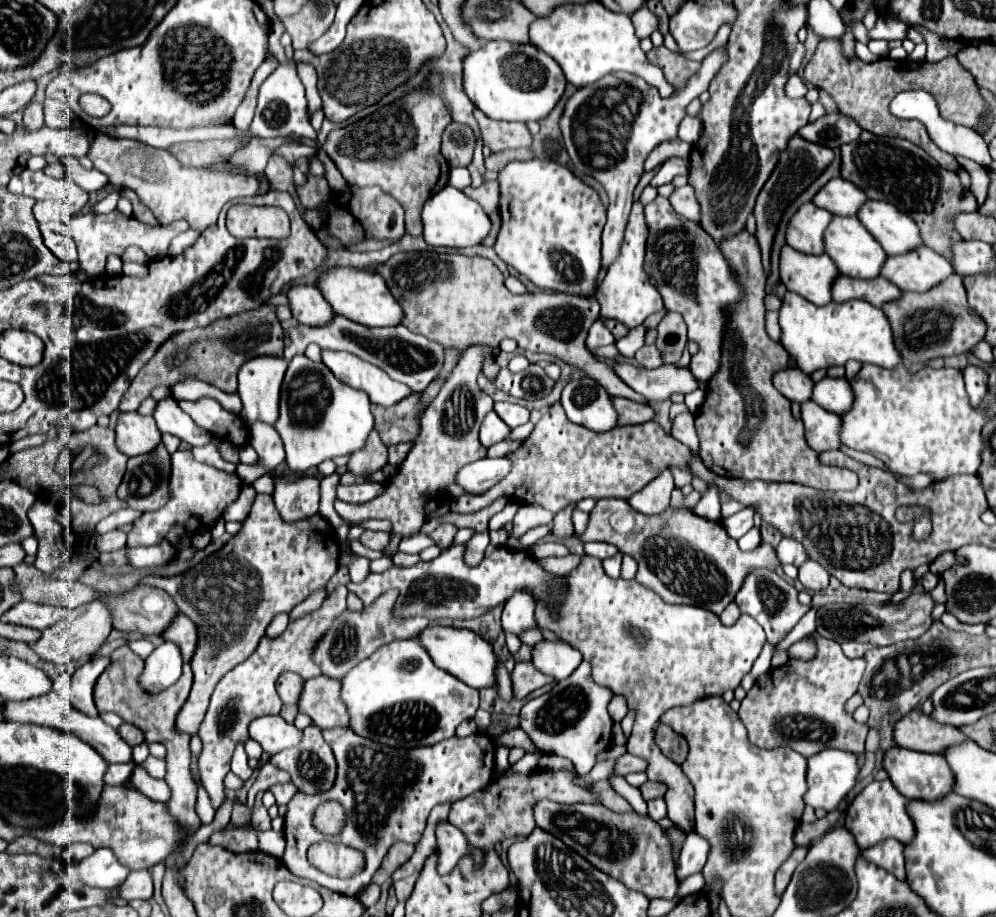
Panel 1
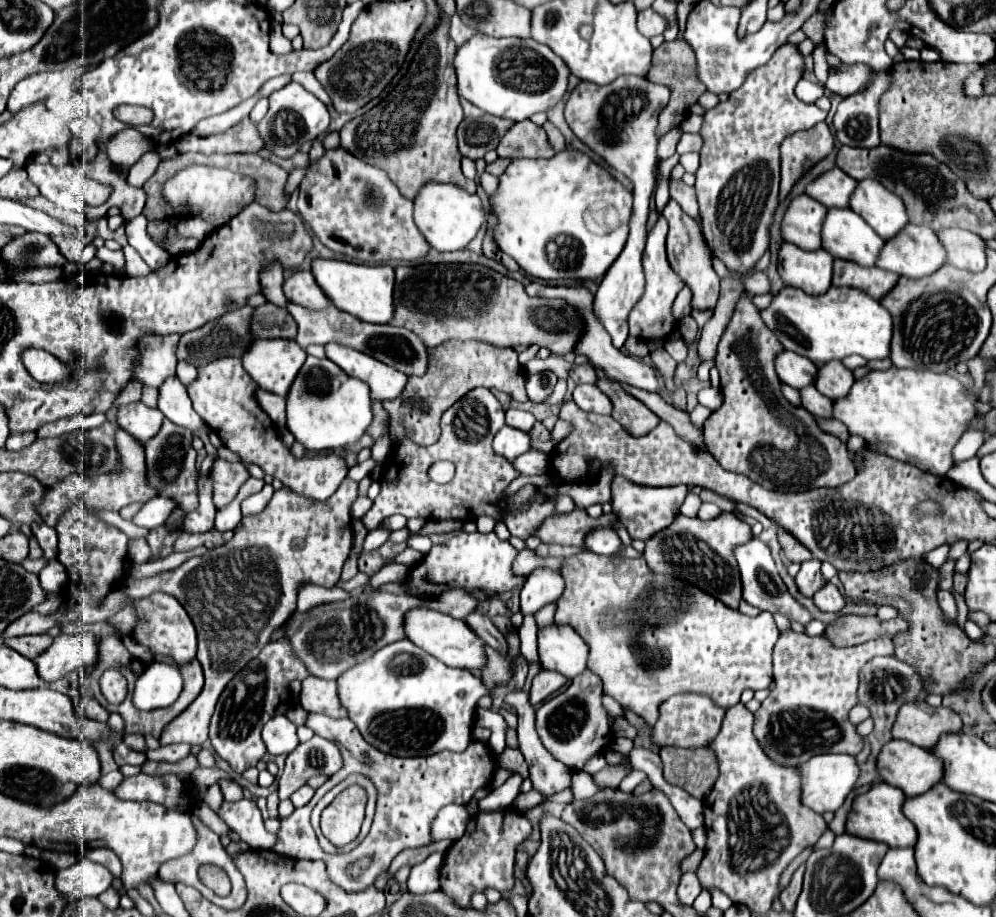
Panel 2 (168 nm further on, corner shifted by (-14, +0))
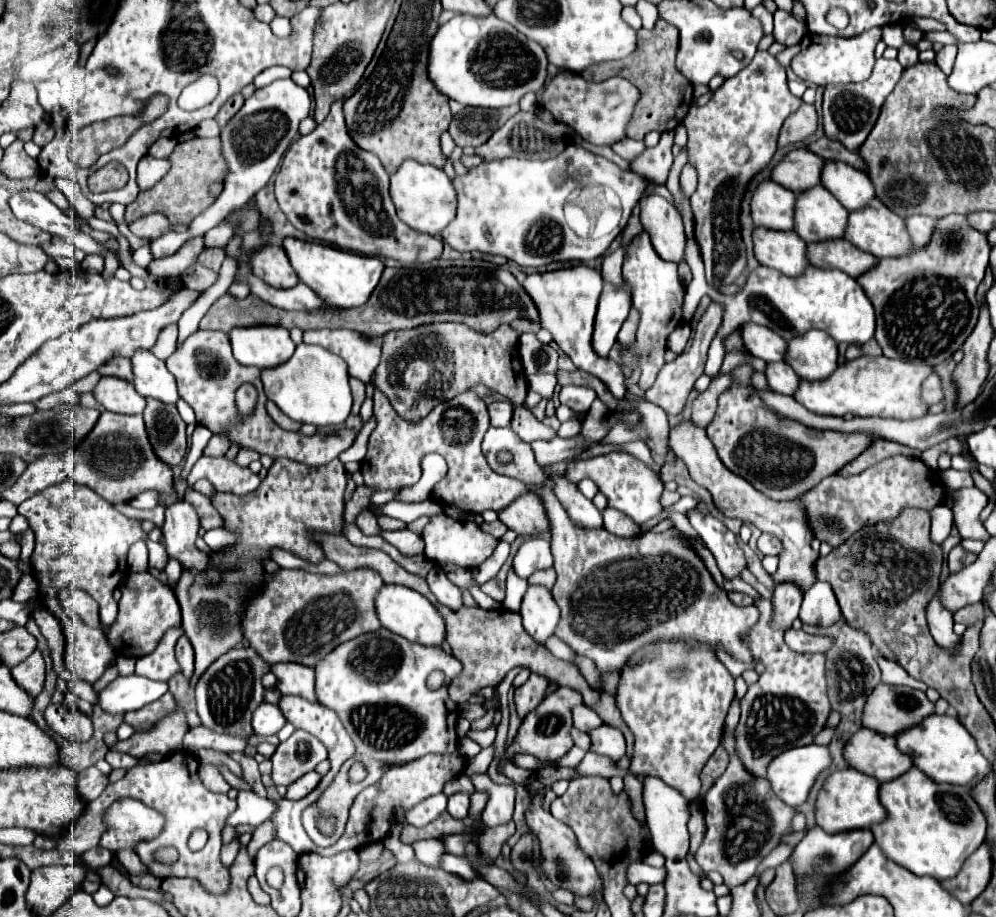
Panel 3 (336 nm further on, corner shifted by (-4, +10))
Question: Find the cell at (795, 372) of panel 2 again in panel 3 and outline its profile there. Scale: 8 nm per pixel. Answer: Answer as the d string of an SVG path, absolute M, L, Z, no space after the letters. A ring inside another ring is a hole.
M742 324L742 344L744 348L756 356L762 358L764 362L778 362L784 360L784 348L786 348L786 340L782 340L776 332L772 332L770 328L764 328L760 324Z

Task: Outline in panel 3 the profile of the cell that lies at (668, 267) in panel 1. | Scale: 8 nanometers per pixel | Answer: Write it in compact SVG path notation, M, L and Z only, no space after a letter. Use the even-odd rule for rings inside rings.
M658 194L644 196L640 200L640 222L650 234L652 246L664 260L684 260L684 226L674 204Z

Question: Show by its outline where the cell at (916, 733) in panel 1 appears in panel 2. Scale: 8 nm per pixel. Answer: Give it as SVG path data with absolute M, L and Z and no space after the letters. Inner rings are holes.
M908 702L898 710L894 722L896 740L906 740L924 750L932 750L944 734L962 734L962 720L950 708L932 708L926 702Z

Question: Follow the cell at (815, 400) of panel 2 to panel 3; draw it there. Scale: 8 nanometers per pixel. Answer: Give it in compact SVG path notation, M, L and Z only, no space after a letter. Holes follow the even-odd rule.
M768 362L766 380L774 392L788 394L788 396L792 396L792 392L796 392L798 382L800 382L796 372L792 372L792 368L788 368L788 364L784 364L784 362Z

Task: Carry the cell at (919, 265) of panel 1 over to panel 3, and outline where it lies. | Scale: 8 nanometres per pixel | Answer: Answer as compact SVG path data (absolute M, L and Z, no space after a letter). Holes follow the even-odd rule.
M870 200L864 208L848 214L848 224L844 230L844 238L852 242L856 248L874 254L876 258L888 258L888 256L904 256L904 252L910 252L914 248L912 240L908 240L908 232L904 228L904 220L896 216L892 210L888 210L880 200Z

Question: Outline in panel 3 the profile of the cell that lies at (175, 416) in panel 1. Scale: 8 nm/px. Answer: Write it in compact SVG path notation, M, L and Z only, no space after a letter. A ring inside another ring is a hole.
M140 348L130 358L130 362L134 374L134 388L138 394L146 398L156 398L160 402L178 402L180 396L176 390L176 380L162 360L158 360L152 352Z

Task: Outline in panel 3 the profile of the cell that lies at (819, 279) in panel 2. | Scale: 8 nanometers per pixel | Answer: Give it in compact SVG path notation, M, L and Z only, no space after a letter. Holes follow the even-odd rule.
M752 230L754 256L762 266L776 268L786 276L800 276L808 268L806 244L794 230Z

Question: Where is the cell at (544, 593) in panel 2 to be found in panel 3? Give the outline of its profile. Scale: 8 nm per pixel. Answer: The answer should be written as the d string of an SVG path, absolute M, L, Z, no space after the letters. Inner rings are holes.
M544 538L526 540L514 556L514 570L520 578L530 578L532 572L552 566L550 542Z

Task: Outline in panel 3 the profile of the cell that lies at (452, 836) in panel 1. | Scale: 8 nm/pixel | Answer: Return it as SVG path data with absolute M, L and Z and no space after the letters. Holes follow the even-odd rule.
M434 794L434 796L424 798L422 802L418 802L414 808L410 808L410 810L406 812L406 814L408 814L408 816L406 816L408 824L418 826L418 828L430 824L430 822L436 820L442 812L446 812L446 802L448 802L448 798L446 798L444 794Z

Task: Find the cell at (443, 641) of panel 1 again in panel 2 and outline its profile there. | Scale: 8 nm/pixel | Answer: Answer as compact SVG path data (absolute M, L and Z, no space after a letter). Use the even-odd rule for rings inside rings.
M426 608L410 610L410 614L406 614L406 638L422 650L426 650L428 654L432 654L434 658L438 658L440 662L444 662L446 666L464 668L470 672L480 672L486 666L486 648L480 636L474 630L470 630L470 626L466 626L464 620L450 618L448 614L440 614L436 610Z

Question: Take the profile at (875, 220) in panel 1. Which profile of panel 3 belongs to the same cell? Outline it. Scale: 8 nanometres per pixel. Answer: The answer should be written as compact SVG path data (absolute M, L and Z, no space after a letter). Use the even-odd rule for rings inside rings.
M824 162L820 170L820 184L836 196L846 210L858 210L874 198L874 188L862 170L846 162Z

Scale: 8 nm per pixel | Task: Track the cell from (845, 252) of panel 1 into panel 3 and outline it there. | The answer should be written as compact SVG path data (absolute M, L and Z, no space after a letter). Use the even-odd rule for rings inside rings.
M820 184L796 196L794 232L808 244L842 238L846 220L848 210Z

